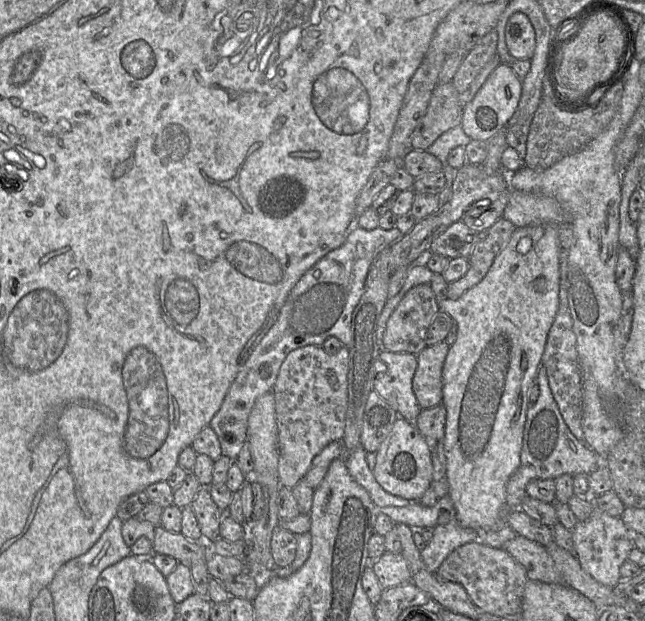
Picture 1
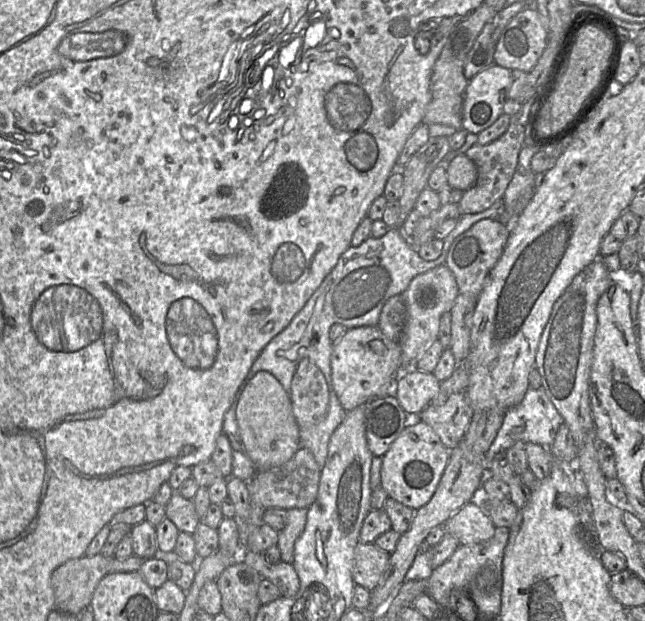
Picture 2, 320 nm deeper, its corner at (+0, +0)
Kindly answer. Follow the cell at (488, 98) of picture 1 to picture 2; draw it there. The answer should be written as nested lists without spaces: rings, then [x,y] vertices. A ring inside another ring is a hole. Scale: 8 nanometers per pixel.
[[[493,63],[469,80],[463,102],[462,128],[479,134],[504,113],[512,70]]]

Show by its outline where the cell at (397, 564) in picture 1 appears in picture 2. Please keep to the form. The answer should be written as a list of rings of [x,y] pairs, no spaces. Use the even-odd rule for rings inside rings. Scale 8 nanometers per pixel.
[[[359,542],[354,549],[352,577],[355,584],[372,591],[388,566],[390,554],[373,542]]]

